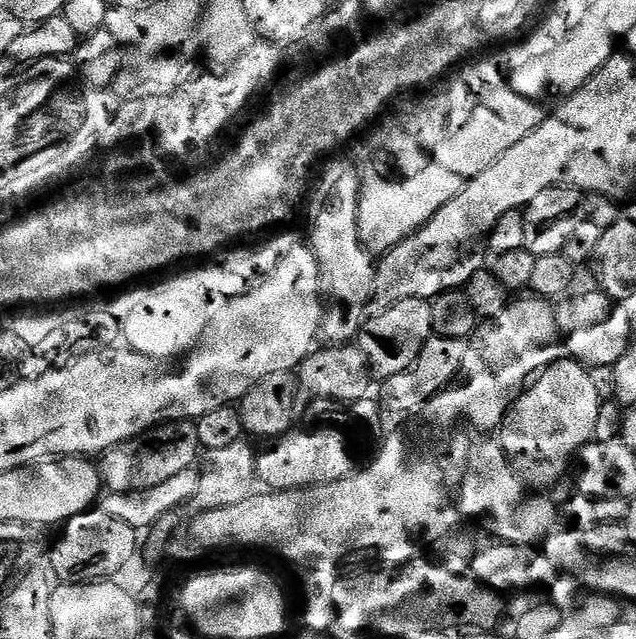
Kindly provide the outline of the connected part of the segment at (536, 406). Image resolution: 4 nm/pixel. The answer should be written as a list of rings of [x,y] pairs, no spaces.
[[[562,359],[550,365],[513,402],[505,420],[499,426],[499,440],[505,448],[505,456],[512,461],[514,469],[520,473],[522,481],[530,490],[549,491],[545,489],[559,484],[561,476],[568,469],[570,472],[575,454],[595,438],[595,422],[599,420],[601,404],[603,404],[603,398],[591,383],[589,369],[581,362],[572,359]]]

